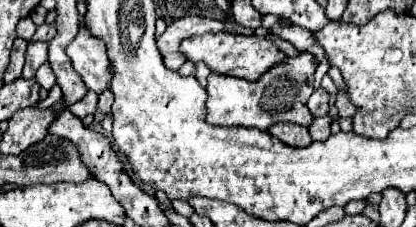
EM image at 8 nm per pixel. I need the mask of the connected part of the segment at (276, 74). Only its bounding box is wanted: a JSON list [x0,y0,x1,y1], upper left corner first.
[207,52,315,130]

